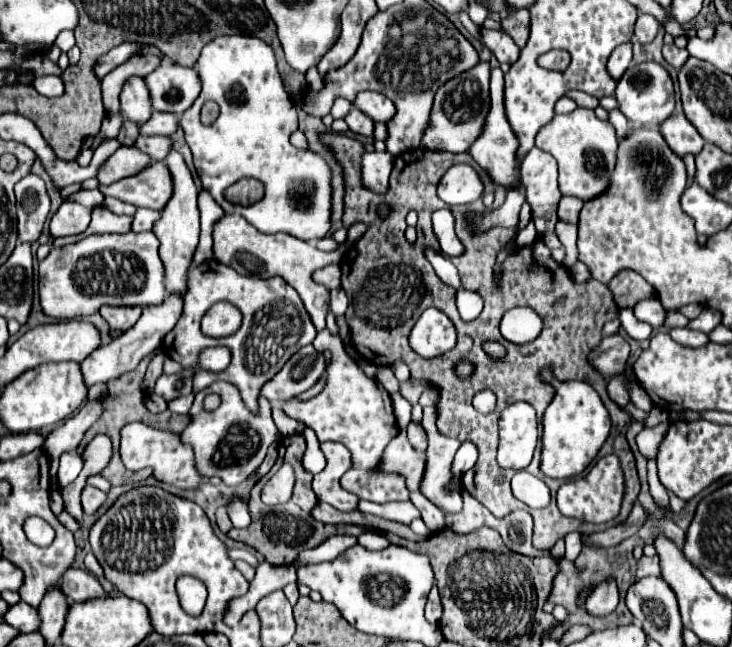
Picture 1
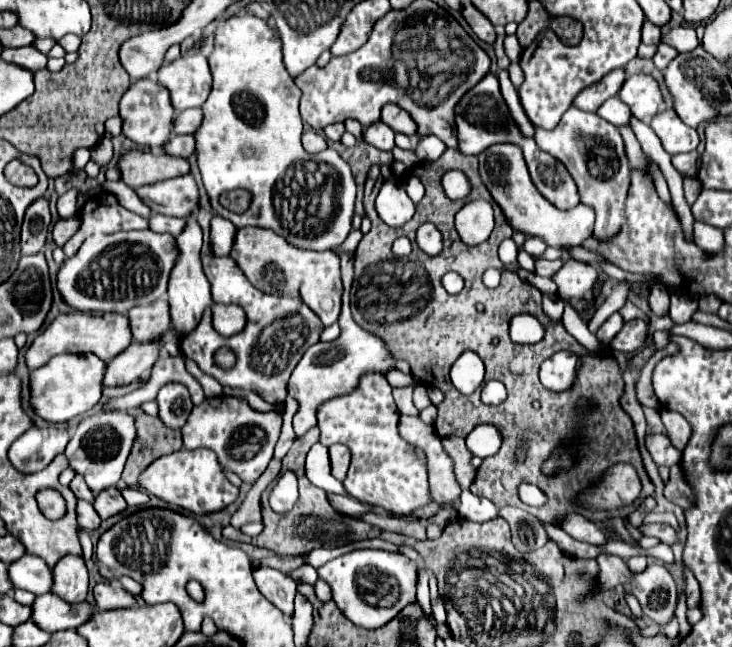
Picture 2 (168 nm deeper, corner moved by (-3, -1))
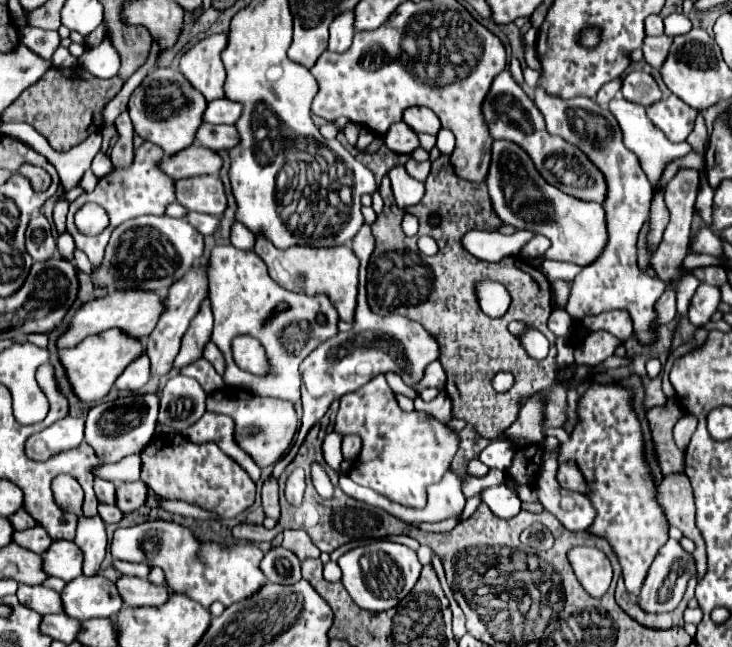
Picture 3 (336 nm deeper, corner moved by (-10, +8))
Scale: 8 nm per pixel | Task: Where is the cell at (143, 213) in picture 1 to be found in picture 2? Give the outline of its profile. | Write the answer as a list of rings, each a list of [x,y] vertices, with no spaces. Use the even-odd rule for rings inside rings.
[[[151,213],[151,217],[149,217],[149,229],[151,231],[177,235],[177,233],[181,233],[183,227],[185,227],[185,219],[175,219],[175,217],[157,215],[157,213]]]

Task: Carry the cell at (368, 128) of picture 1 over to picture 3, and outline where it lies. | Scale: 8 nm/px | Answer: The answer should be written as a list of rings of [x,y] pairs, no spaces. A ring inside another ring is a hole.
[[[406,122],[392,124],[392,128],[384,136],[384,142],[396,154],[412,154],[416,148],[420,148],[418,134]]]

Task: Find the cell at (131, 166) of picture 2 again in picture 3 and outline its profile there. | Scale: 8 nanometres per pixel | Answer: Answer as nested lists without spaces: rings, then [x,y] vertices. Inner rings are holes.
[[[190,146],[174,156],[164,156],[160,166],[168,176],[180,180],[184,176],[204,176],[204,174],[218,174],[222,168],[222,158],[218,152],[204,148],[204,146]]]

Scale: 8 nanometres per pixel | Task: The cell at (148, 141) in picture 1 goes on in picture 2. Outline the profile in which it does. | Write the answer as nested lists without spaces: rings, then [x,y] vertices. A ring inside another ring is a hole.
[[[177,135],[177,137],[171,137],[171,139],[167,141],[167,145],[163,145],[163,151],[165,151],[167,155],[187,159],[187,157],[195,151],[195,139],[193,139],[191,135]]]

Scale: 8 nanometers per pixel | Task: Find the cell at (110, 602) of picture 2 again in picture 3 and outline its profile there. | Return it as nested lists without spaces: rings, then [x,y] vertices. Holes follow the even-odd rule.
[[[122,576],[116,582],[124,606],[140,608],[140,606],[162,606],[170,598],[170,590],[166,586],[156,586],[146,578]]]

